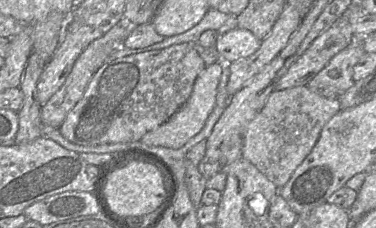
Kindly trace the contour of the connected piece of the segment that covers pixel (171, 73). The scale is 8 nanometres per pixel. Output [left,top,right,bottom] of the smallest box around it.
[60,43,206,146]

